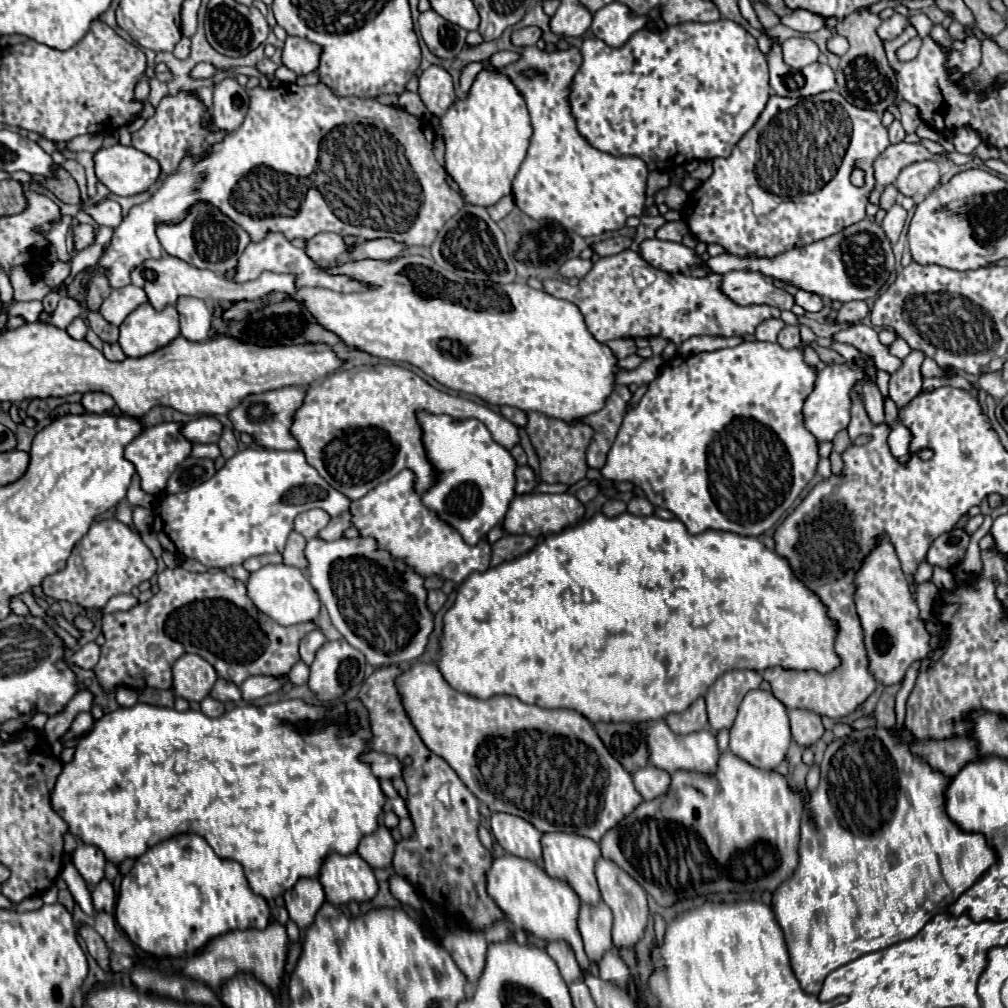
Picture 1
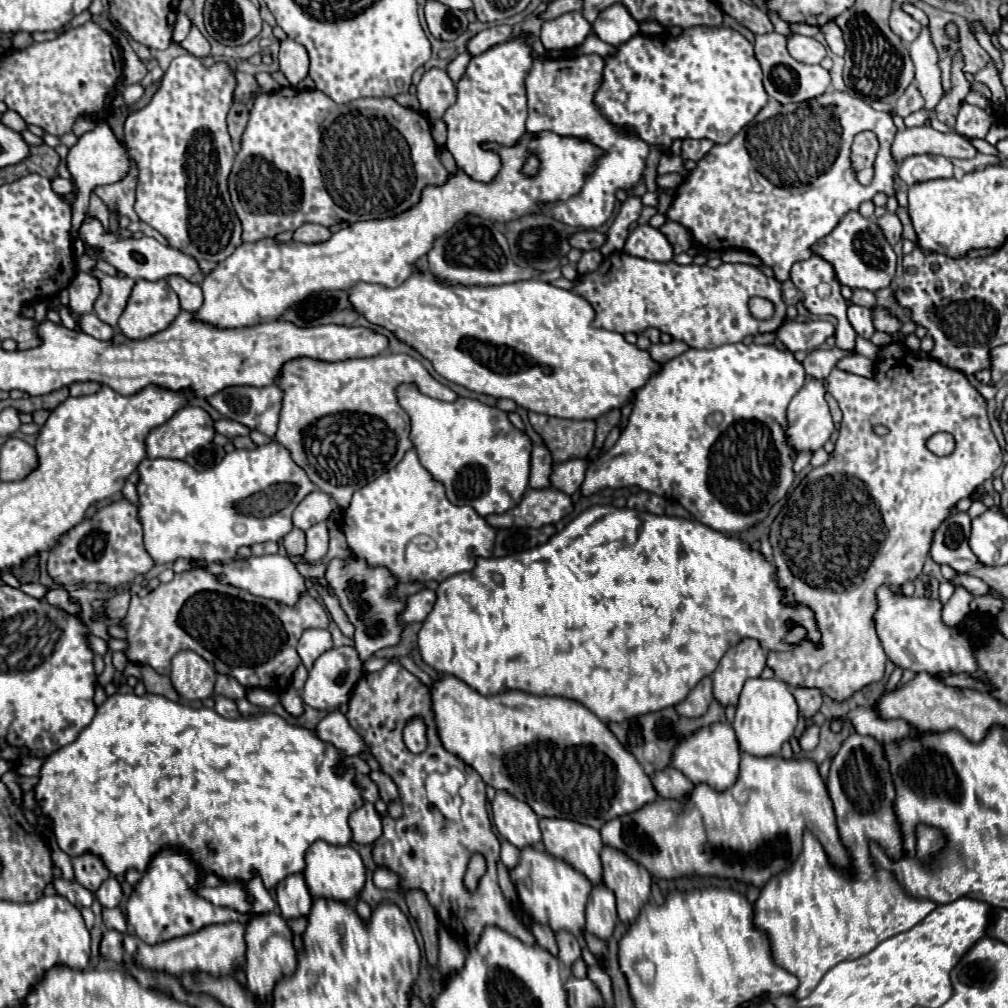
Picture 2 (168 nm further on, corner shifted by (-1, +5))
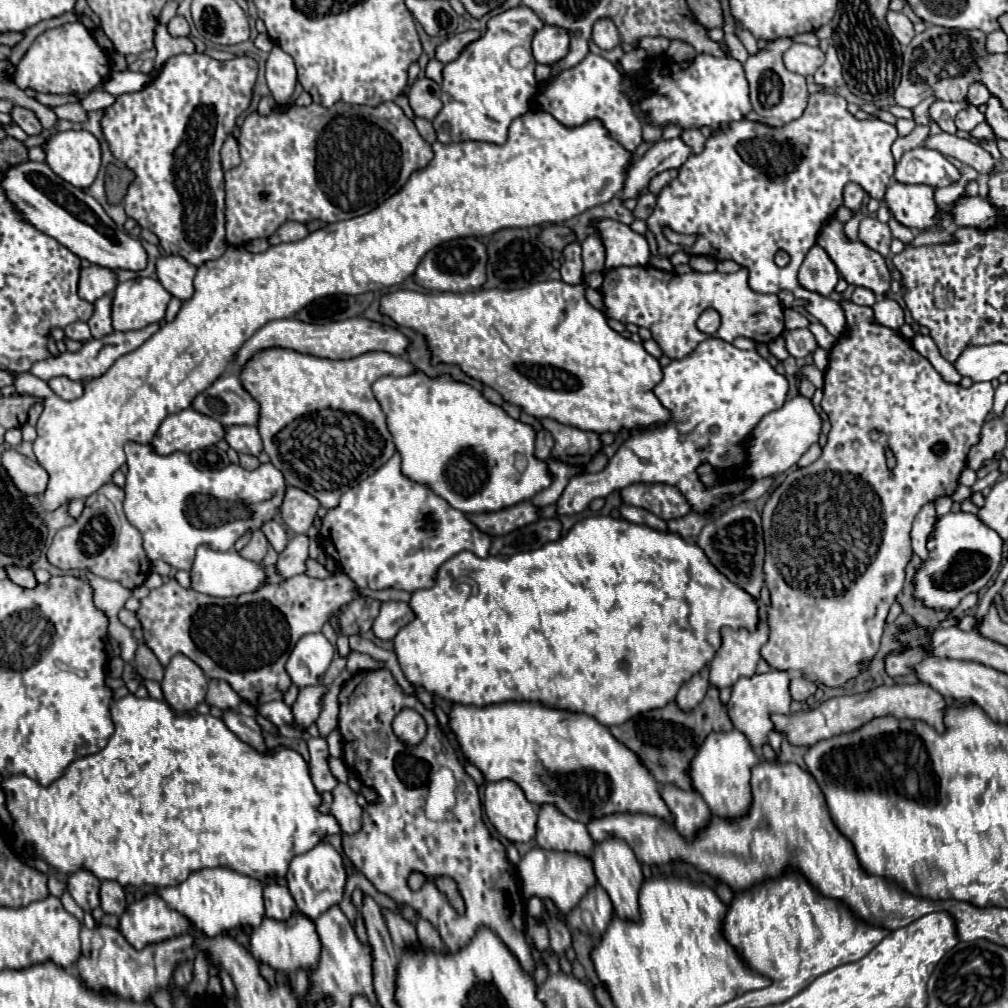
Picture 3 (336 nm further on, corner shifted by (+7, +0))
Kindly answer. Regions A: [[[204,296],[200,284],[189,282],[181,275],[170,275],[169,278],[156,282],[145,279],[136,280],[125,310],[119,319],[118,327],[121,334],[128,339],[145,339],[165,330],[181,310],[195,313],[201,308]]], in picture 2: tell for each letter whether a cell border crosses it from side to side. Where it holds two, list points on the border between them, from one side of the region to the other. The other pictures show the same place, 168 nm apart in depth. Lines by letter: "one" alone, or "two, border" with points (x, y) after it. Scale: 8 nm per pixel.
A: two, border (166, 279), (170, 288), (177, 295), (181, 309)

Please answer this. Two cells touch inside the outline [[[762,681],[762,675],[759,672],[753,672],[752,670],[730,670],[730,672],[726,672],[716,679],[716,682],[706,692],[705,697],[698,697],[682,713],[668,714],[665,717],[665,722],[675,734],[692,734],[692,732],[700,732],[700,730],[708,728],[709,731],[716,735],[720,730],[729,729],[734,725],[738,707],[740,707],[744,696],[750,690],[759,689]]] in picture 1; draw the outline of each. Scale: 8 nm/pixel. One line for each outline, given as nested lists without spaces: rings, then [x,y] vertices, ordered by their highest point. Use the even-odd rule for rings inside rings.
[[[730,670],[730,672],[726,672],[720,678],[717,678],[716,682],[710,686],[710,689],[705,695],[709,731],[716,735],[720,730],[732,727],[738,712],[738,707],[740,707],[744,696],[750,690],[759,689],[762,681],[761,673],[753,672],[752,670]]]
[[[698,697],[682,713],[668,714],[665,722],[675,734],[685,735],[700,732],[709,727],[705,697]]]

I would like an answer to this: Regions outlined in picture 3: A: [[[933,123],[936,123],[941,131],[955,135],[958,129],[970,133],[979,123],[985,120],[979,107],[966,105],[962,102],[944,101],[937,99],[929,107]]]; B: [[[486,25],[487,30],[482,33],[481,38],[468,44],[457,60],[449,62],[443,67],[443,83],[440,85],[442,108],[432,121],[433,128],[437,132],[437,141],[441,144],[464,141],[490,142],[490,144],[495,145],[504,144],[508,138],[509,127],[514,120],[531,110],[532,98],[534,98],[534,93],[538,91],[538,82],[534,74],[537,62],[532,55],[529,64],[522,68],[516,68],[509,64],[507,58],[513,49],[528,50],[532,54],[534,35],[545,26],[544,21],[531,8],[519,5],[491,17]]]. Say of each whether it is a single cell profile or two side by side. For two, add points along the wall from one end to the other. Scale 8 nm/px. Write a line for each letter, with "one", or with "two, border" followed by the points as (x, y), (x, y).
A: two, border (965, 104), (953, 120), (958, 128)
B: one

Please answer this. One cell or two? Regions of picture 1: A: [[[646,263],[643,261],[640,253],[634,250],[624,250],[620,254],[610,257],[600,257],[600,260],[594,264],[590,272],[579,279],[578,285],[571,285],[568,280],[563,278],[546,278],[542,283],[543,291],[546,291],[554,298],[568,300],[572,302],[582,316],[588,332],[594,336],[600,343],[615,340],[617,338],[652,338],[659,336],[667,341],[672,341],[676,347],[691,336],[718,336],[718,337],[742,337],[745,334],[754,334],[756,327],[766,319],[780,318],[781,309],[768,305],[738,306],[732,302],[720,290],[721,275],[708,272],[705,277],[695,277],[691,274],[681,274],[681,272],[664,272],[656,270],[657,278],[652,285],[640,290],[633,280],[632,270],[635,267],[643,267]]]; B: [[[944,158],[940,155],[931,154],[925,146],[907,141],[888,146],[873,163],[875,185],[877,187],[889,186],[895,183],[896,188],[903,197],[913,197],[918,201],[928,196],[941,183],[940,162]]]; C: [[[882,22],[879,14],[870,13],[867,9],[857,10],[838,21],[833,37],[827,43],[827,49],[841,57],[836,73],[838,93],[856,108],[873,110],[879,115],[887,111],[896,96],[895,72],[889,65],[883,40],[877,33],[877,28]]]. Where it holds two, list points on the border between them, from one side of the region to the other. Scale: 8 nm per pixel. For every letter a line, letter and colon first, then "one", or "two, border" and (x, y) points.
A: one
B: two, border (939, 162), (932, 158), (914, 161), (906, 165), (899, 172), (894, 180), (895, 182)
C: two, border (834, 32), (841, 35), (848, 45), (847, 50), (840, 56)

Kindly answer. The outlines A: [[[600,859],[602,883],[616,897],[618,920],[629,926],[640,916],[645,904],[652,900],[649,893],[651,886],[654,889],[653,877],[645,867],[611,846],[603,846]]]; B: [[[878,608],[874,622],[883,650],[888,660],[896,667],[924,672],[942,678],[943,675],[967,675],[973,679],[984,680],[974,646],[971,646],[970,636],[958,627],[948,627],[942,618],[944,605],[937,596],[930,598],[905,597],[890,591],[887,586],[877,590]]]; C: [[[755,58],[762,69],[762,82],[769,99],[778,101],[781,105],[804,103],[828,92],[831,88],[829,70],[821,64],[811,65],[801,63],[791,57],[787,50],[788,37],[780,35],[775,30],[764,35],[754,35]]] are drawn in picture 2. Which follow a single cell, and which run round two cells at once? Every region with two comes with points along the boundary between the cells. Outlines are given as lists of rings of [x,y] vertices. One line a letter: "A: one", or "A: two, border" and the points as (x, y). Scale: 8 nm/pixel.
A: one
B: one
C: one

